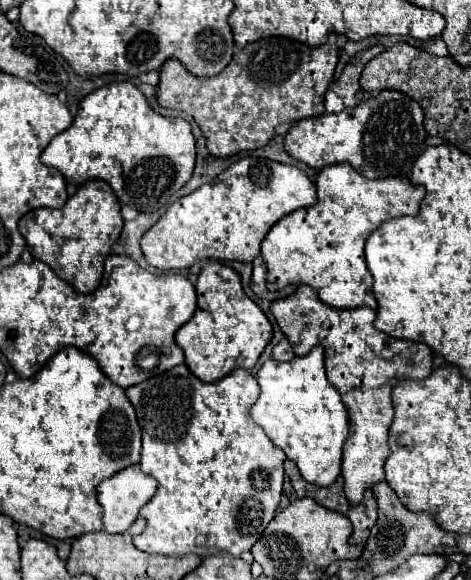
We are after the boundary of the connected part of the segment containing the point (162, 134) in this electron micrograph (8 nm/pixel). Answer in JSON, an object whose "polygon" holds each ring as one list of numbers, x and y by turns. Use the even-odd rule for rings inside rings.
{"polygon":[[112,83,86,95,72,127,56,135,40,157,46,167,56,167,66,181,104,179,120,203,128,203,142,213,158,211,168,203,192,177,194,159,196,147,190,123,152,111,132,83]]}

